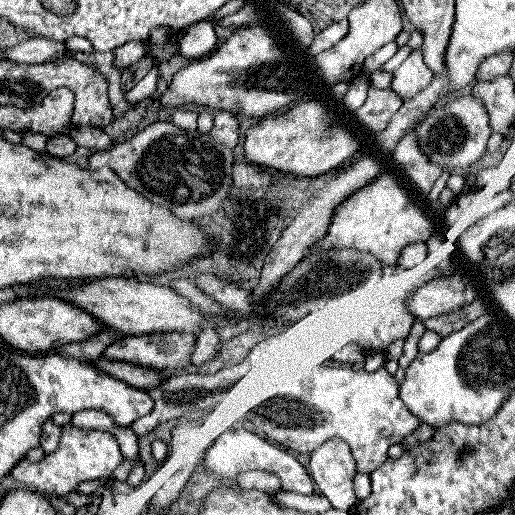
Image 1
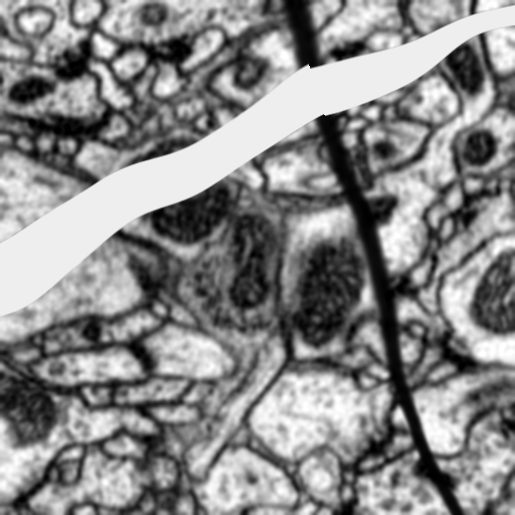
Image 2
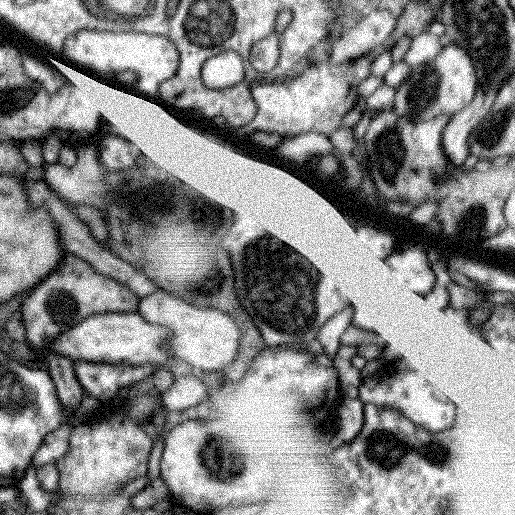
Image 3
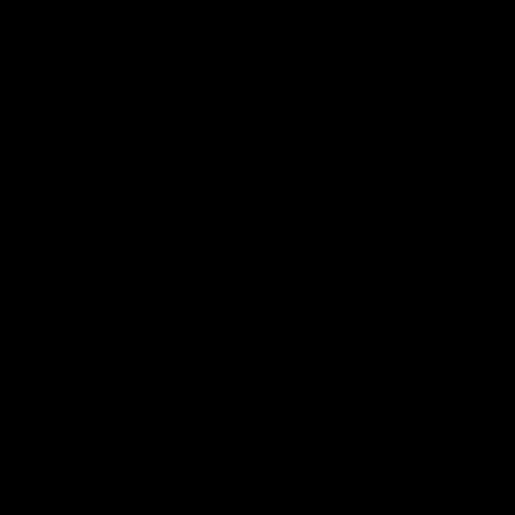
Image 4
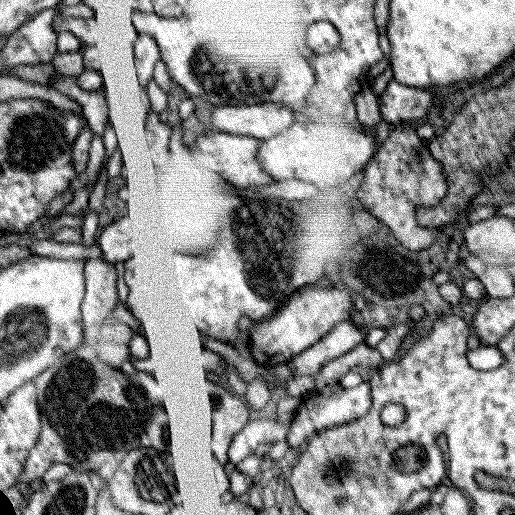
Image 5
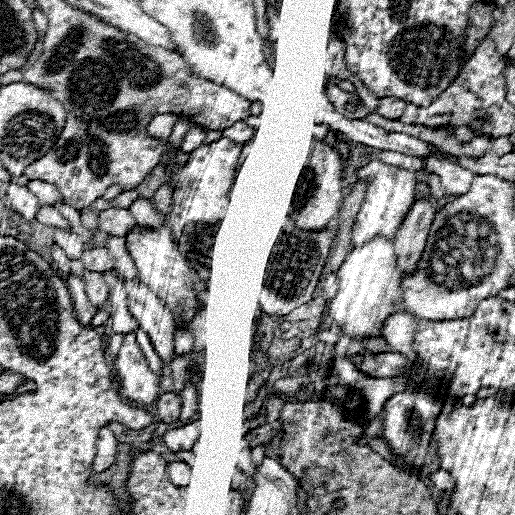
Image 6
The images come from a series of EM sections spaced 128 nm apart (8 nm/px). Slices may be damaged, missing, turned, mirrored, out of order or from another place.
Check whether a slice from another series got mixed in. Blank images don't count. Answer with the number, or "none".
none

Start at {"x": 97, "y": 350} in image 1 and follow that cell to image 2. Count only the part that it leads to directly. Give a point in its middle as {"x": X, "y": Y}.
{"x": 96, "y": 395}

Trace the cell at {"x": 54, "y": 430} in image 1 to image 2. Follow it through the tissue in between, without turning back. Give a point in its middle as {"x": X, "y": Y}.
{"x": 70, "y": 471}

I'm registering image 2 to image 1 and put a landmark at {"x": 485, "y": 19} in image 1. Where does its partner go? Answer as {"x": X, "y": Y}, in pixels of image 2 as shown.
{"x": 505, "y": 42}

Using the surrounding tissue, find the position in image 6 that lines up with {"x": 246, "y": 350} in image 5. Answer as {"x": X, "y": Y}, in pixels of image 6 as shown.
{"x": 139, "y": 207}

